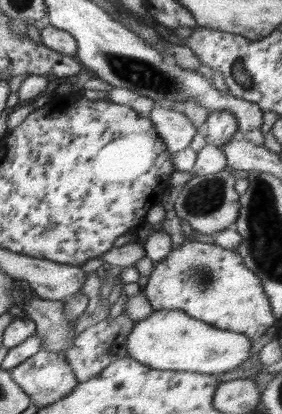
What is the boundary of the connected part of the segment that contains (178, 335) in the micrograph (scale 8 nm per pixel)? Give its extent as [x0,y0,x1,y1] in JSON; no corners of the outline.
[126,310,252,374]

